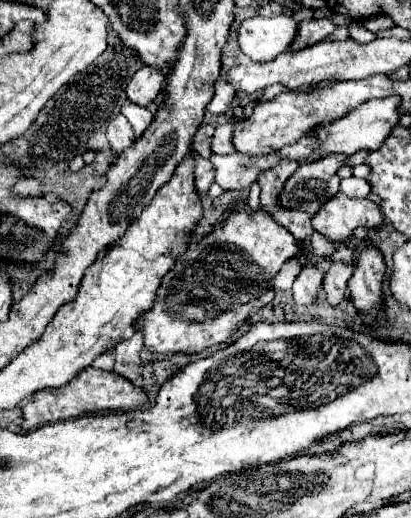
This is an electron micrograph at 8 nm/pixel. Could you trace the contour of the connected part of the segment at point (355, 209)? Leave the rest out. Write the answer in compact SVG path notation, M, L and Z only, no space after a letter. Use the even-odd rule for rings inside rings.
M343 192L331 198L319 212L313 216L313 226L331 242L345 242L353 238L357 228L367 232L383 230L381 208L371 200L351 200Z

